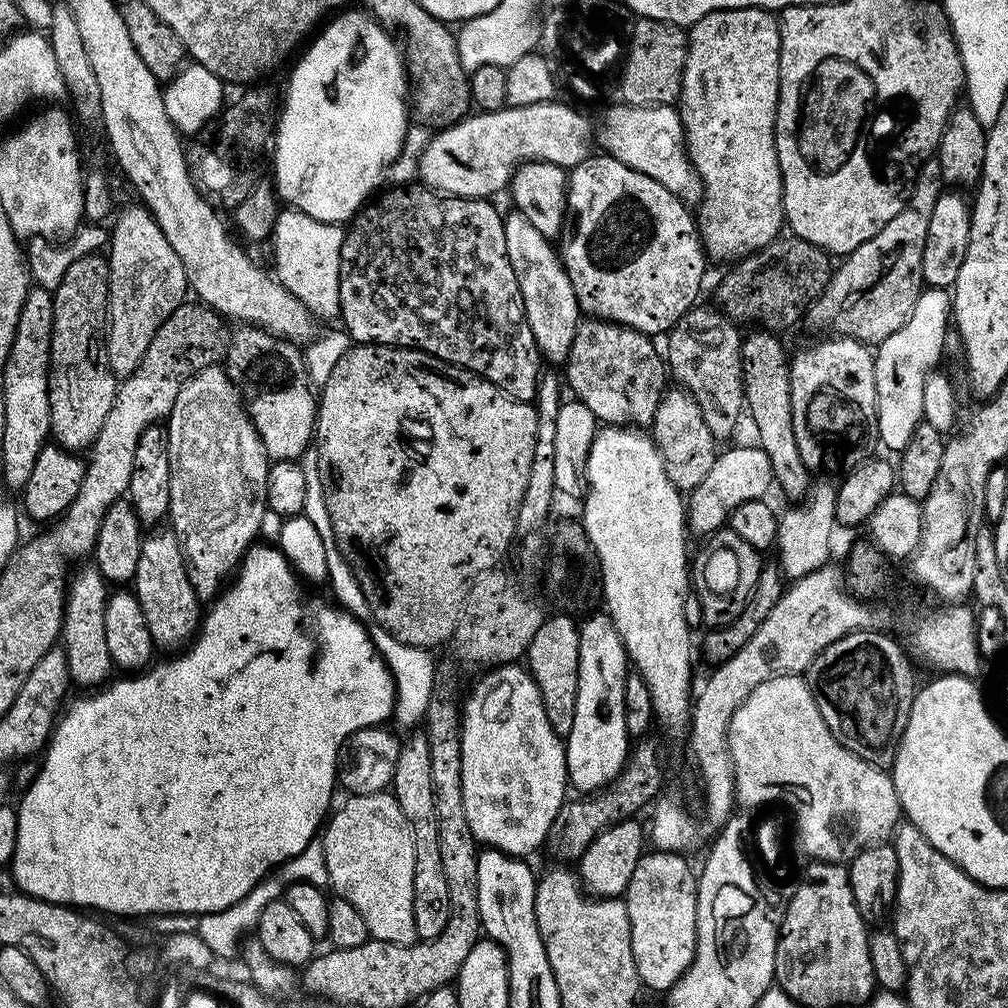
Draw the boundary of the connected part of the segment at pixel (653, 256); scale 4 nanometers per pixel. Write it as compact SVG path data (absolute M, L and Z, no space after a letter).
M607 154L599 155L589 155L588 159L571 169L568 176L566 211L564 213L562 231L558 237L558 257L561 264L564 265L564 270L570 282L574 286L574 294L577 296L581 313L598 320L622 324L626 328L633 328L638 332L644 332L647 336L656 338L659 337L659 332L661 334L671 332L672 327L693 308L697 303L696 295L699 294L700 287L704 284L704 260L706 261L706 253L704 243L700 241L698 220L693 213L692 216L688 213L688 208L684 205L687 203L670 190L666 190L666 186L662 186L662 182L658 182L654 178L650 178L622 162L618 162L613 156Z

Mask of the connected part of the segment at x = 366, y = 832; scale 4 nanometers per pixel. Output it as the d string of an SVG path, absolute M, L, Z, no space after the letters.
M391 791L349 795L346 800L340 809L337 807L331 813L322 832L328 884L339 899L350 902L350 906L362 914L362 922L366 922L371 939L401 946L417 943L414 918L415 838L410 822L402 814Z

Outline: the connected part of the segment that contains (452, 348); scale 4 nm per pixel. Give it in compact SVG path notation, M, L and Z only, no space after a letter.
M392 186L388 189L389 192L381 191L371 202L365 203L364 207L352 217L344 233L339 264L340 313L338 316L340 320L344 319L344 328L353 336L351 339L357 344L389 344L395 348L416 348L420 352L429 352L439 360L445 360L447 364L454 364L468 372L475 372L477 376L498 386L507 396L512 396L515 400L535 401L536 388L539 386L542 373L542 366L540 366L542 357L539 346L534 340L534 334L527 324L527 318L524 316L518 278L514 278L514 266L510 266L510 258L506 254L502 212L499 212L492 205L493 201L488 198L449 196L423 186Z

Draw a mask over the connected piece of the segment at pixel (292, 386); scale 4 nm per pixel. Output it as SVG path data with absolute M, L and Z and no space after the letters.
M295 343L289 348L280 348L278 355L268 362L274 366L266 376L254 376L256 390L246 390L242 393L246 401L248 416L253 422L261 442L267 452L269 461L299 461L309 451L314 440L314 425L316 422L317 393L312 392L308 385L310 373L306 363L305 353Z

